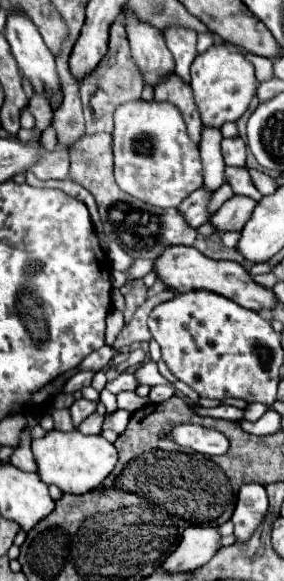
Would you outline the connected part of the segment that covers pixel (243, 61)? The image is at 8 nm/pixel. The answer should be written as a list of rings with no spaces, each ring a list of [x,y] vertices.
[[[216,43],[192,63],[190,87],[194,91],[194,103],[204,127],[220,129],[228,121],[238,121],[248,109],[250,99],[256,93],[254,67],[236,47],[228,43]]]

